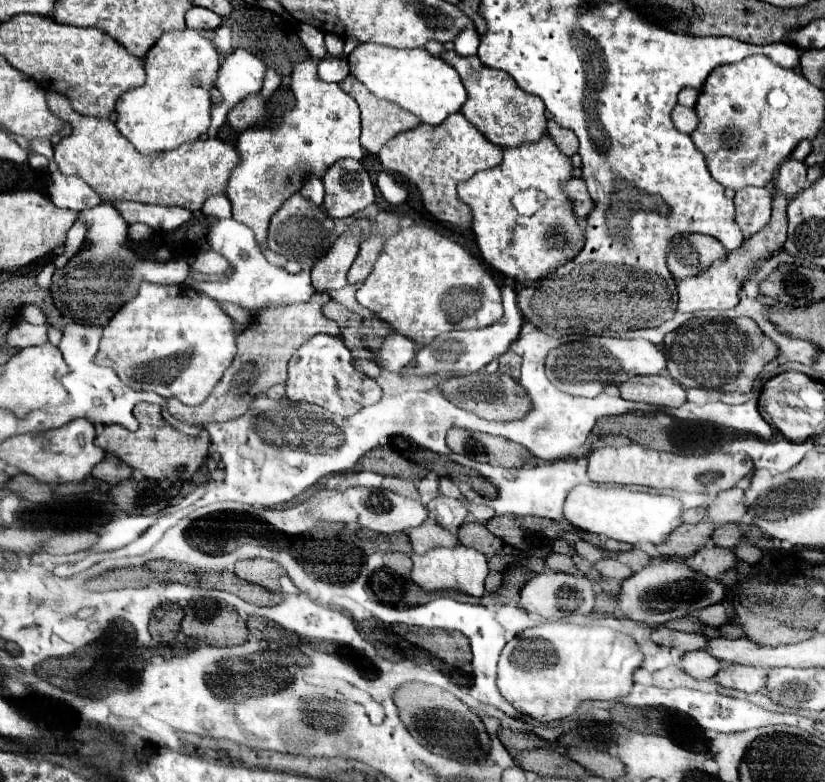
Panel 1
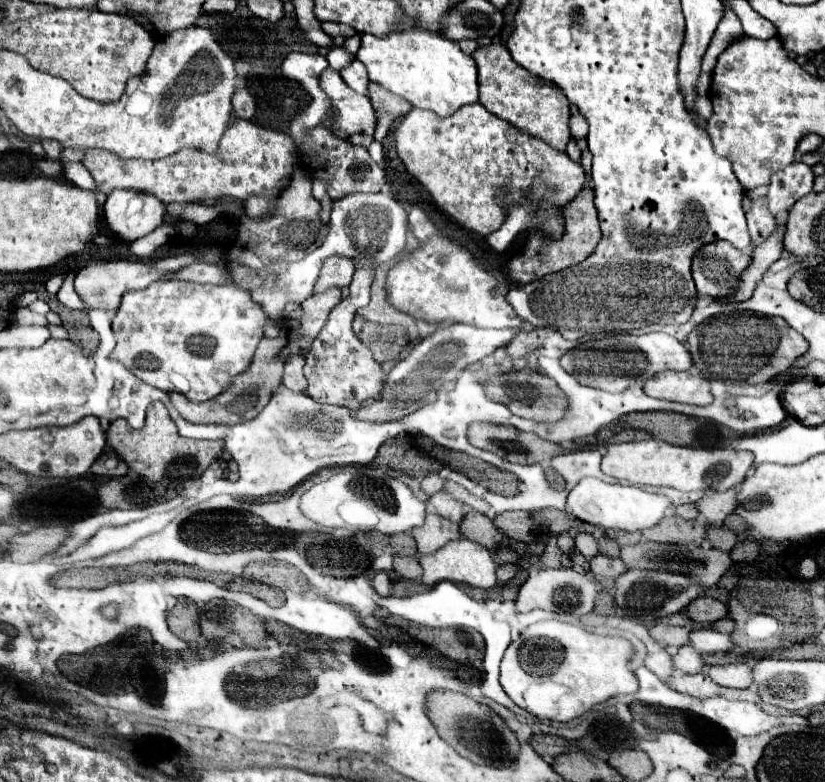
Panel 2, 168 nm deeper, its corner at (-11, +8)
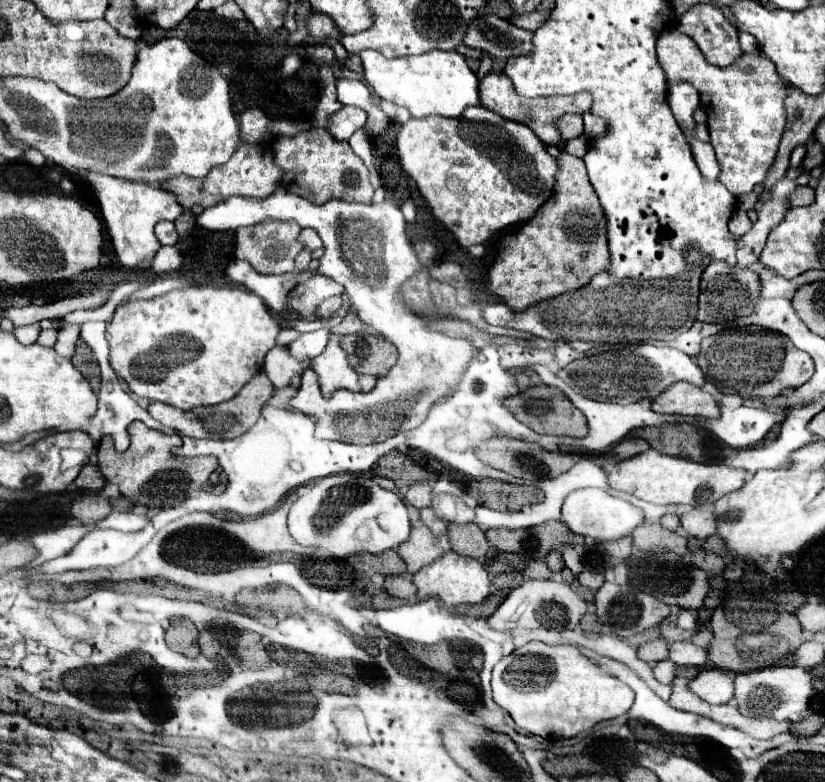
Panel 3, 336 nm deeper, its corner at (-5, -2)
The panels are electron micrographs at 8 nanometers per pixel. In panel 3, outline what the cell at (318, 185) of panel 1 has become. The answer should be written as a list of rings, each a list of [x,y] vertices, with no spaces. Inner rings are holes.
[[[302,232],[298,240],[306,246],[306,250],[316,250],[316,248],[322,248],[322,240],[320,240],[318,232]]]

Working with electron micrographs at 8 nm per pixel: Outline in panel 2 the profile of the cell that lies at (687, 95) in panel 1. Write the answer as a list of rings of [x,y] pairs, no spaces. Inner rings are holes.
[[[726,12],[726,16],[722,18],[722,22],[716,28],[716,34],[714,34],[714,38],[712,38],[712,42],[710,42],[710,46],[708,46],[708,50],[706,50],[702,59],[702,74],[700,74],[700,82],[696,87],[699,96],[708,94],[710,80],[712,80],[712,68],[714,68],[716,58],[732,42],[736,42],[740,36],[742,36],[740,20],[732,12]]]

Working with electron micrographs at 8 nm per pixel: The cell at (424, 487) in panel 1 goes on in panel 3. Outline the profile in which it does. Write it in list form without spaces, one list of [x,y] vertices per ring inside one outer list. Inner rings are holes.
[[[426,482],[414,484],[414,486],[410,486],[410,488],[406,490],[404,498],[406,498],[412,506],[416,506],[416,508],[426,508],[426,506],[430,506],[430,502],[432,502],[432,488],[430,488]]]

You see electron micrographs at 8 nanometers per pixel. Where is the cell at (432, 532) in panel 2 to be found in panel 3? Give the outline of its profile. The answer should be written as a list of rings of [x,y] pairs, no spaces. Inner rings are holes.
[[[414,524],[410,538],[400,544],[398,554],[404,558],[408,572],[414,574],[418,572],[422,566],[434,562],[438,556],[444,554],[438,538],[430,532],[430,528],[426,528],[424,524]]]

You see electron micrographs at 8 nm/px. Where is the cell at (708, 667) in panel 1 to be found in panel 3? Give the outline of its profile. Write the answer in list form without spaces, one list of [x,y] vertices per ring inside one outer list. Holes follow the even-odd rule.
[[[662,660],[654,666],[654,676],[658,682],[662,684],[672,684],[672,680],[676,678],[676,664],[670,664],[670,660]]]

